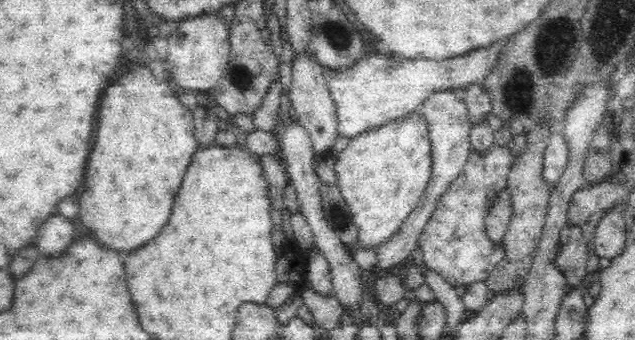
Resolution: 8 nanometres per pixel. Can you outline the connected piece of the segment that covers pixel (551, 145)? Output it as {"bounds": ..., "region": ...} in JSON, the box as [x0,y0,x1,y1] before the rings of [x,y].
{"bounds":[541,130,567,187],"region":[[[552,130],[547,145],[541,150],[541,181],[551,187],[558,182],[567,162],[567,145],[563,136]]]}

